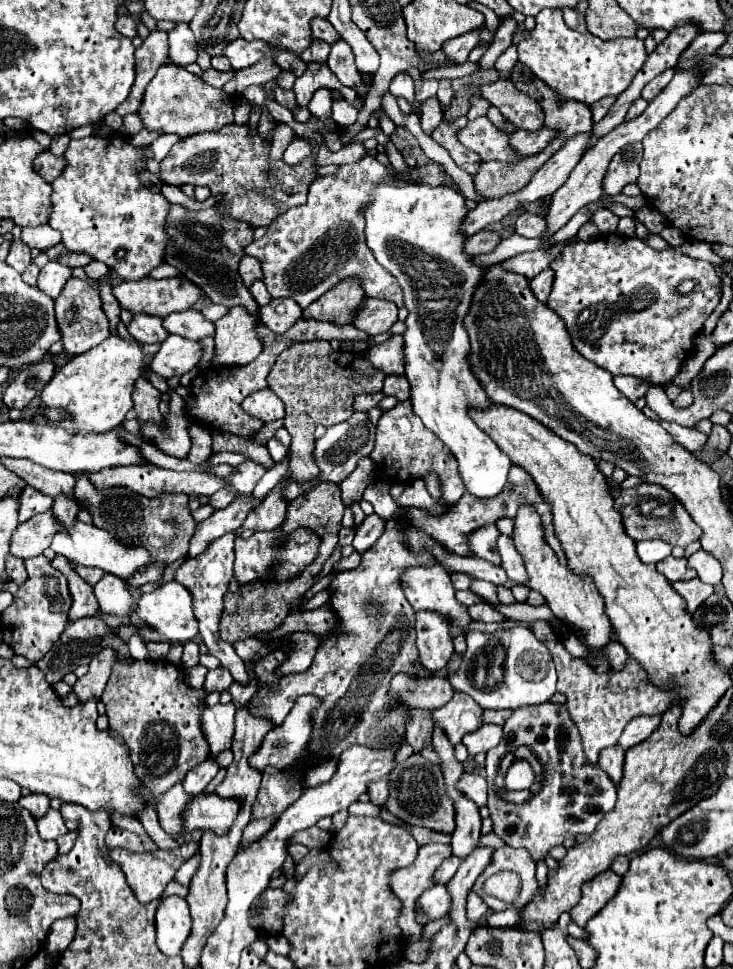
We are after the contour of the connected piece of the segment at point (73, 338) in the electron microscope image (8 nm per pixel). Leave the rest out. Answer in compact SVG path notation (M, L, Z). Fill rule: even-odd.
M72 277L62 293L56 297L56 319L60 325L62 341L64 341L64 351L70 355L80 355L94 345L102 343L110 333L108 333L108 319L102 311L100 295L98 291L90 285L90 281L82 281L78 277Z

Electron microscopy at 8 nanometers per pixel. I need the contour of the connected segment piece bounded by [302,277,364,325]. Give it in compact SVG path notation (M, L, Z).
M348 277L344 281L338 281L328 293L324 293L324 297L308 305L308 309L302 311L302 317L346 325L352 321L352 313L360 305L362 297L364 289L360 281L356 281L356 277Z

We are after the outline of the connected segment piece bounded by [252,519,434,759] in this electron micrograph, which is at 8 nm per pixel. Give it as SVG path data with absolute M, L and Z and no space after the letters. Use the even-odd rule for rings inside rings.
M390 519L380 541L362 553L362 563L352 571L340 571L336 575L332 583L334 595L330 605L340 617L340 631L334 637L322 641L312 667L304 673L284 677L272 675L272 667L264 667L258 673L258 679L264 683L264 687L252 699L258 703L258 707L254 705L254 711L268 717L274 725L284 721L298 695L312 693L322 697L322 705L314 711L314 731L310 743L310 757L314 759L338 757L338 753L354 743L370 747L382 747L390 741L398 741L398 745L404 743L406 711L388 697L390 679L400 671L416 677L432 675L426 669L422 671L412 667L412 661L418 659L418 649L414 643L414 609L404 599L400 589L400 575L406 567L434 565L434 557L430 553L410 553L408 547L404 547L404 539L396 527L396 519ZM370 595L380 603L382 621L378 627L370 625L366 619L364 601ZM384 707L394 707L396 715L380 715Z

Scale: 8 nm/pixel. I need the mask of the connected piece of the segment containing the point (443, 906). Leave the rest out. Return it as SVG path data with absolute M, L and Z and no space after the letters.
M434 885L432 889L424 891L420 901L416 901L416 909L424 905L424 913L428 913L428 921L436 921L446 915L450 909L450 895L444 885Z

